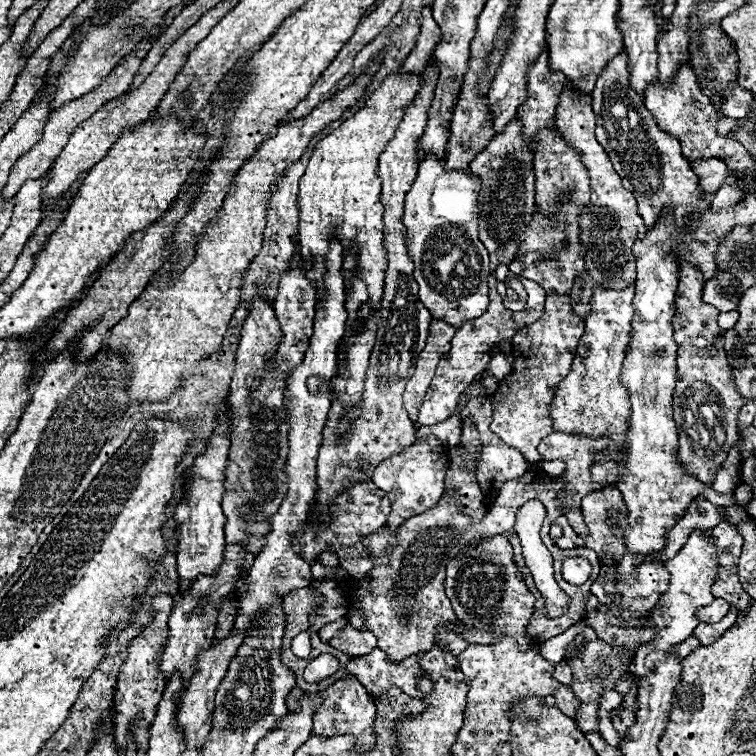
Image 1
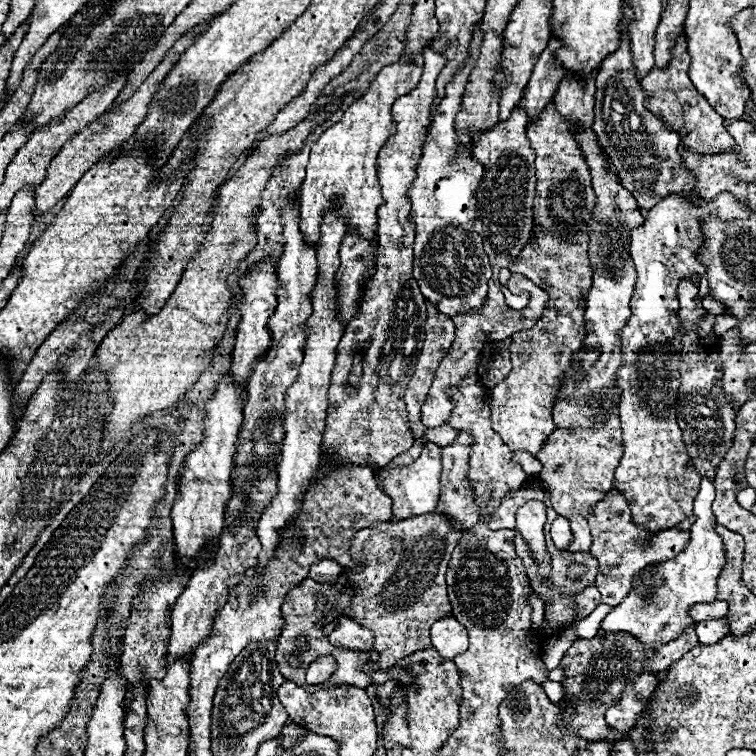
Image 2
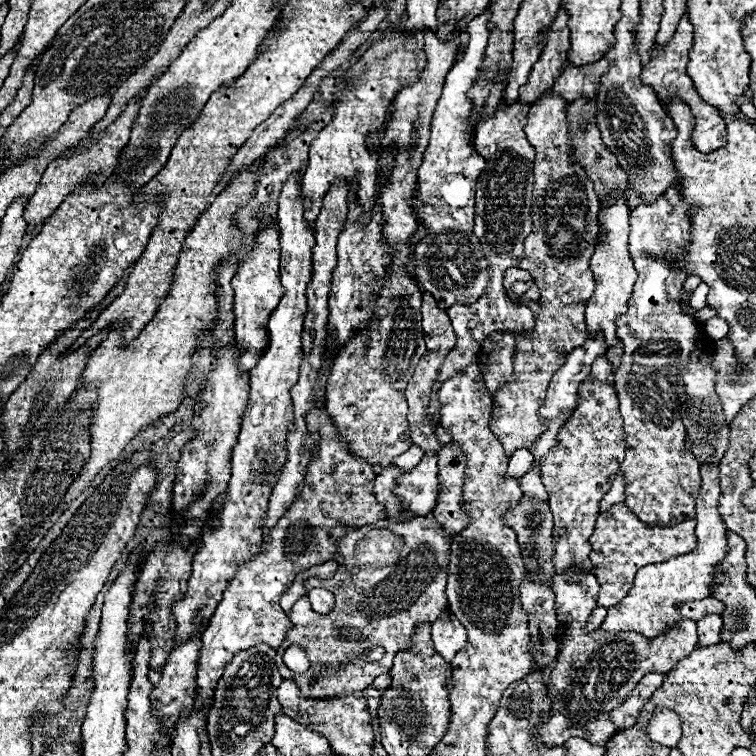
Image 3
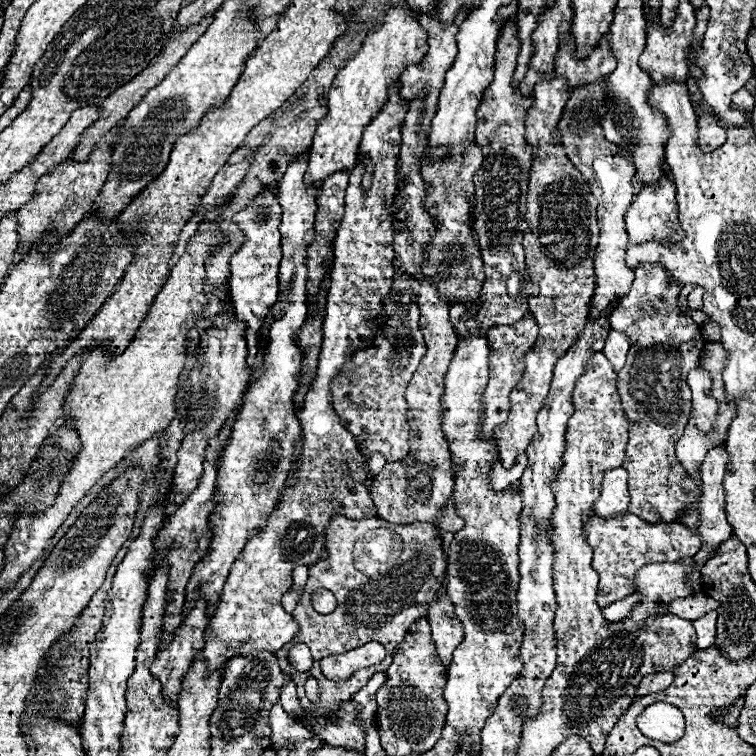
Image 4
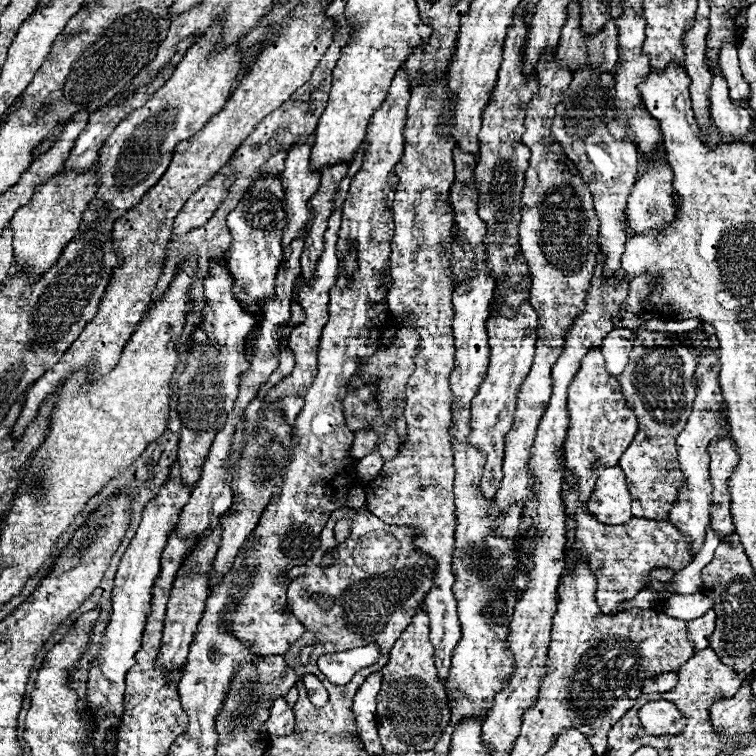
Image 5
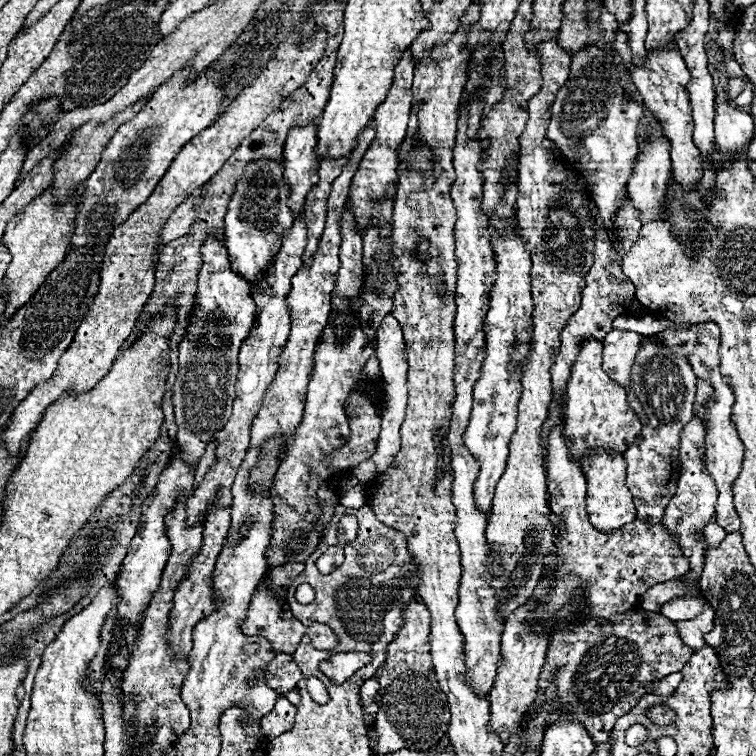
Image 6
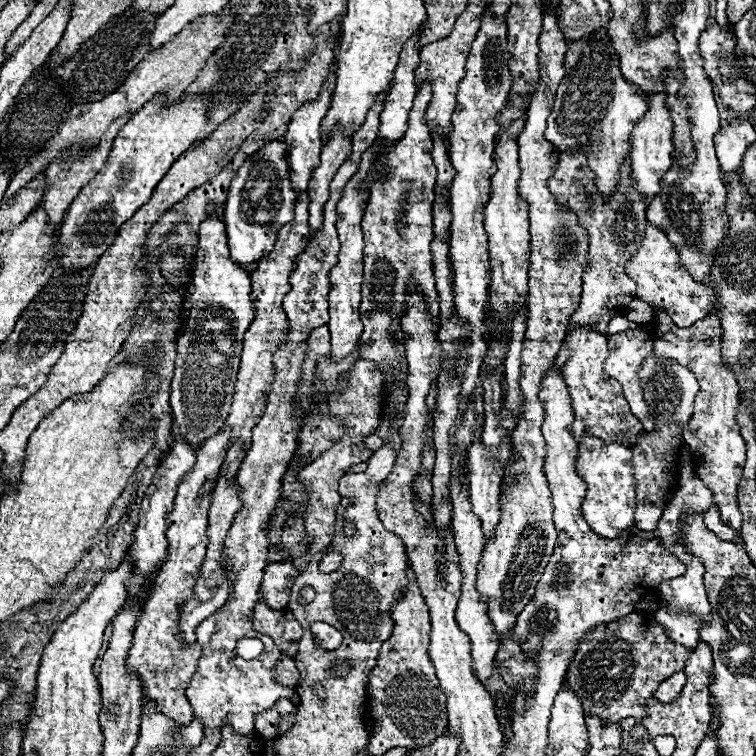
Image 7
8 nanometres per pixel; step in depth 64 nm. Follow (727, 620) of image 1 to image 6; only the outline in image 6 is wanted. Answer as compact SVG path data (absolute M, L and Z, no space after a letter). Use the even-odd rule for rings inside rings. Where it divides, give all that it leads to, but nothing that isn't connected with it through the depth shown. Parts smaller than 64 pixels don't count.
M706 606L698 618L678 622L682 642L686 642L686 646L690 646L694 650L700 650L702 646L706 646L704 634L708 634L712 630L712 626L714 626L714 612L710 606Z

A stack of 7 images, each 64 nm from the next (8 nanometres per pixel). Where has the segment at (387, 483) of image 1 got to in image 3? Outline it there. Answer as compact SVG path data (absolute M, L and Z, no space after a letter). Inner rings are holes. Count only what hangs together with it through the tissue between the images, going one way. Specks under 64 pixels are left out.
M434 450L424 452L424 458L398 478L394 494L398 494L398 502L412 514L430 514L436 508L438 498L438 454Z

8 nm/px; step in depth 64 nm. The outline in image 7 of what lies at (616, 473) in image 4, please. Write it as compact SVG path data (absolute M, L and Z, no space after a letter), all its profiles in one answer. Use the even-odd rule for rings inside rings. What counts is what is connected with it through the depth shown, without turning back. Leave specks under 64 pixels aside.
M582 438L582 442L578 444L576 468L588 484L588 492L582 502L582 512L590 528L602 538L618 538L622 530L634 524L636 492L630 458L630 448L616 442L608 444L600 438Z

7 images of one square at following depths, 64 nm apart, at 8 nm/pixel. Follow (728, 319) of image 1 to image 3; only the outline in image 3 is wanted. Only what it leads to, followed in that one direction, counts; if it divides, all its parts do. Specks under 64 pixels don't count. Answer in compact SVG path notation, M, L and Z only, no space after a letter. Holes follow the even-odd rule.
M718 316L710 318L710 320L706 322L706 334L708 334L712 340L724 338L724 336L728 334L728 322L722 320L722 318L718 318Z

